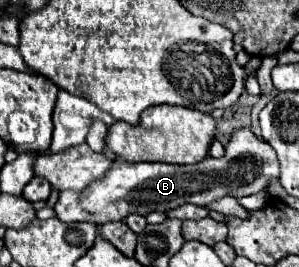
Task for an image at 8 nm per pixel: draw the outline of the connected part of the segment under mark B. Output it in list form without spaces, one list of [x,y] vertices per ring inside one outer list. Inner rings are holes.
[[[243,128],[233,134],[231,142],[225,148],[223,158],[207,156],[205,160],[191,166],[159,164],[159,162],[129,164],[117,160],[111,172],[103,176],[103,180],[95,180],[95,184],[89,184],[83,192],[75,190],[59,192],[59,200],[53,208],[55,216],[67,224],[73,222],[105,224],[105,222],[125,220],[129,214],[147,216],[149,212],[169,212],[183,204],[207,206],[209,202],[219,200],[223,196],[241,198],[265,192],[273,178],[279,178],[279,162],[275,150],[267,142],[257,140],[251,128]]]

